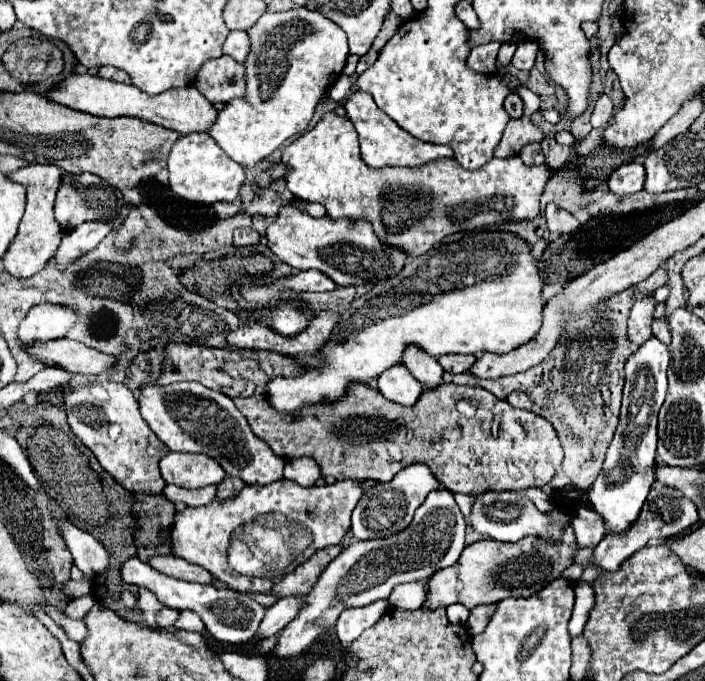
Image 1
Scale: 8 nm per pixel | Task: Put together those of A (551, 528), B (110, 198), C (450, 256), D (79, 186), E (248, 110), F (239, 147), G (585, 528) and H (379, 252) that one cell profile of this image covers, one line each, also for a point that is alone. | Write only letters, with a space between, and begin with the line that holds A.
A
B D
C
E F
G
H

